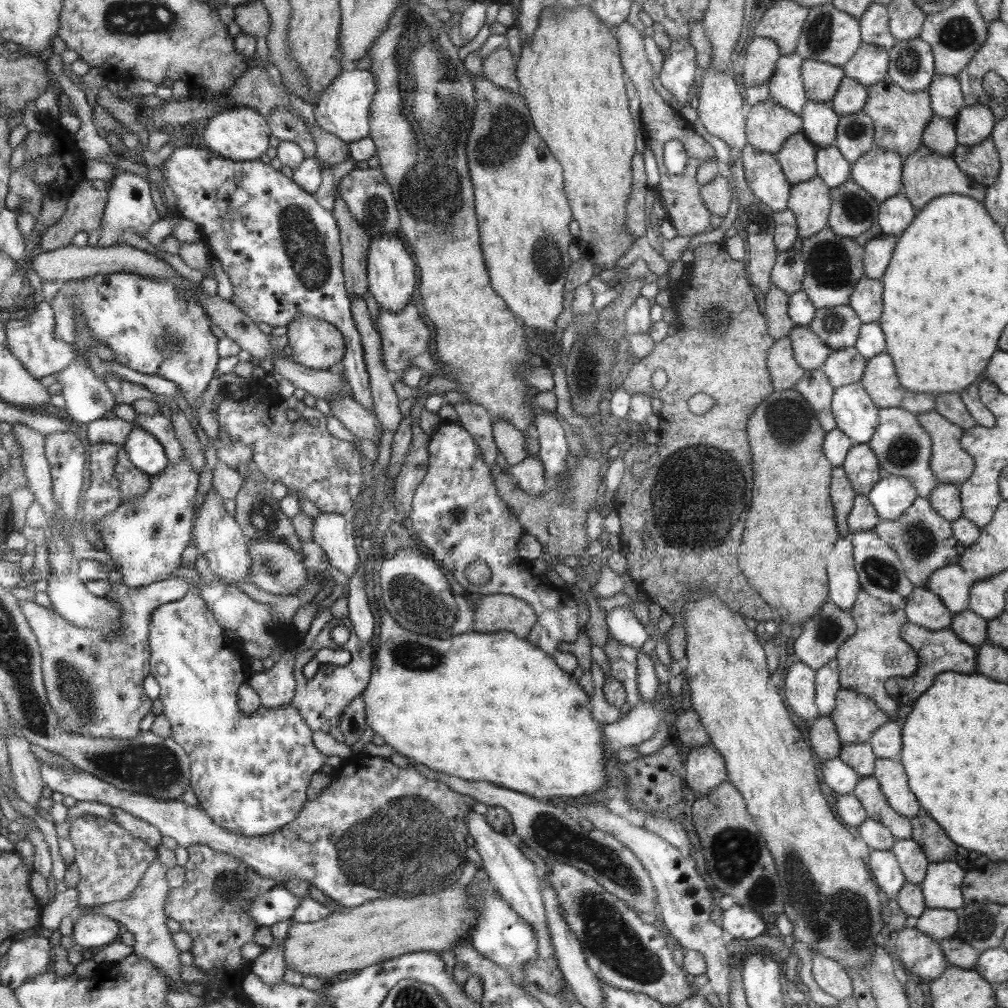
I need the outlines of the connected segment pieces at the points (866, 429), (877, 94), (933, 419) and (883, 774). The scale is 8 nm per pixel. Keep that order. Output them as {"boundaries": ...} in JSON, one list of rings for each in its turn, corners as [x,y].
{"boundaries":[[[[860,383],[835,389],[831,409],[837,429],[844,432],[848,438],[851,438],[852,443],[855,445],[869,443],[879,427],[880,408]]],[[[890,76],[869,88],[863,113],[874,119],[875,144],[884,150],[895,150],[902,158],[915,153],[923,144],[923,134],[934,116],[931,93],[928,90],[906,91],[890,81]]],[[[935,410],[920,413],[918,418],[934,444],[931,469],[938,476],[939,483],[959,485],[967,482],[973,476],[975,460],[962,448],[962,438],[966,430]]],[[[886,758],[875,761],[873,777],[879,779],[883,793],[890,805],[901,815],[909,818],[920,814],[920,802],[912,794],[903,764]]]]}

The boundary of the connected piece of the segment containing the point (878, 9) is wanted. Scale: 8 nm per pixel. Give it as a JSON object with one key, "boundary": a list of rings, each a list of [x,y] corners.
{"boundary":[[[872,2],[863,18],[859,19],[862,26],[863,43],[874,44],[891,50],[897,40],[891,33],[890,12],[882,3]]]}

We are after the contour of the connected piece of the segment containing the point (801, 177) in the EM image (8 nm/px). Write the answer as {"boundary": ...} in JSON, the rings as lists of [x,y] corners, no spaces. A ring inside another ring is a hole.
{"boundary":[[[802,132],[793,134],[775,154],[792,185],[818,176],[818,148]]]}

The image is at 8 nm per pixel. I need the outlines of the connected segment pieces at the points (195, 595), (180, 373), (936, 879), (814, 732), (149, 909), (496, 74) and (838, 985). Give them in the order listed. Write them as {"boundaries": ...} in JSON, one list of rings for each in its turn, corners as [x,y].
{"boundaries":[[[[191,589],[184,598],[179,601],[160,605],[154,610],[151,618],[151,628],[149,634],[149,644],[151,647],[151,665],[152,676],[158,681],[160,686],[159,700],[162,702],[163,715],[170,720],[172,734],[171,737],[179,743],[181,747],[191,757],[191,786],[199,800],[199,806],[207,811],[211,818],[223,826],[226,830],[232,831],[232,834],[239,834],[249,837],[264,836],[275,833],[294,821],[294,816],[304,808],[306,802],[306,790],[310,786],[310,778],[314,772],[318,772],[324,764],[329,764],[329,769],[345,763],[340,757],[324,756],[314,744],[312,744],[312,729],[307,725],[307,721],[292,705],[282,706],[280,708],[266,708],[260,706],[260,709],[254,714],[243,714],[239,708],[239,688],[246,683],[246,672],[244,664],[234,658],[232,650],[226,648],[224,644],[224,634],[222,634],[222,624],[214,620],[213,611],[207,606],[206,600],[202,597],[200,590]]],[[[122,272],[98,274],[62,284],[53,303],[57,312],[56,336],[60,340],[75,344],[79,338],[79,320],[86,319],[94,333],[94,349],[102,340],[112,348],[117,360],[132,370],[174,382],[188,404],[193,406],[193,410],[197,410],[199,398],[207,391],[208,382],[214,378],[218,366],[218,337],[210,332],[210,315],[202,302],[196,300],[194,304],[190,296],[179,294],[178,290],[175,290],[175,283],[167,282],[167,279]]],[[[957,862],[930,863],[927,876],[919,883],[923,889],[927,909],[956,911],[966,906],[963,896],[963,882],[967,868]]],[[[819,715],[810,725],[809,737],[822,762],[838,757],[842,752],[844,743],[839,738],[835,721],[828,715]]],[[[156,857],[150,866],[147,866],[146,872],[142,875],[140,882],[132,891],[132,898],[124,900],[124,902],[112,902],[104,906],[96,906],[94,909],[80,908],[75,914],[75,920],[86,916],[88,912],[98,912],[104,916],[110,916],[117,922],[122,923],[128,927],[130,933],[134,935],[136,944],[134,947],[134,954],[138,957],[147,959],[150,963],[155,964],[155,967],[160,969],[160,972],[167,975],[172,980],[172,989],[174,992],[188,993],[188,985],[182,978],[180,978],[180,951],[176,948],[174,940],[172,940],[172,933],[170,927],[167,925],[167,917],[165,914],[165,903],[168,892],[172,890],[168,879],[166,878],[169,868]]],[[[506,45],[498,47],[482,60],[482,72],[488,82],[495,86],[519,94],[521,84],[516,80],[516,64],[514,56]]],[[[812,951],[811,956],[812,976],[826,994],[834,996],[838,1001],[852,995],[852,981],[838,962],[818,951]]]]}

